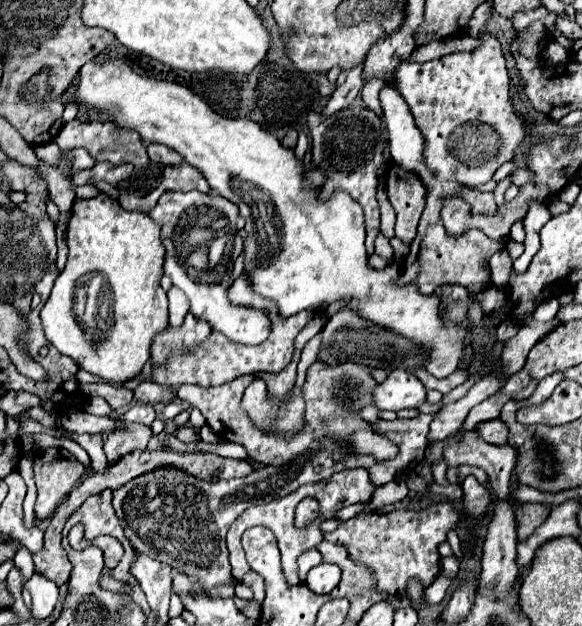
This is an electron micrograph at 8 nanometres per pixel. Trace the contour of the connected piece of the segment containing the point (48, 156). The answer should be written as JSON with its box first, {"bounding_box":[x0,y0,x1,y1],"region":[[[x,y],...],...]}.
{"bounding_box":[33,141,59,161],"region":[[[49,141],[45,145],[37,145],[33,149],[35,149],[35,155],[43,161],[55,161],[57,153],[59,153],[59,145],[55,141]]]}

